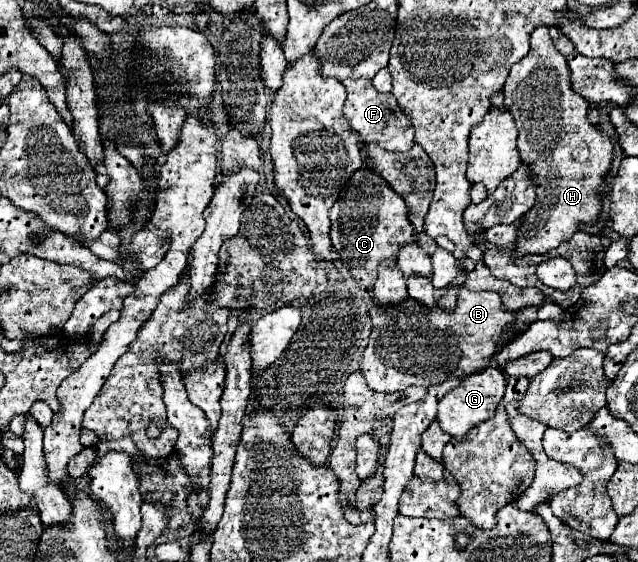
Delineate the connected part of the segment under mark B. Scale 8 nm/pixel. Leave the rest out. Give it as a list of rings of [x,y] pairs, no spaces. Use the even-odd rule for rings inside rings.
[[[464,286],[458,292],[458,306],[454,312],[444,312],[438,306],[418,306],[416,300],[408,298],[406,302],[388,310],[372,304],[370,316],[374,328],[370,334],[370,342],[362,354],[362,374],[368,386],[376,392],[400,392],[408,386],[434,386],[452,378],[462,378],[478,370],[484,370],[494,358],[498,342],[506,342],[506,338],[502,338],[502,330],[510,326],[510,322],[514,322],[514,312],[504,308],[496,292],[472,292]]]

